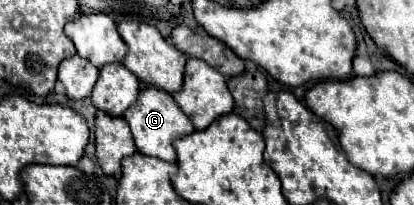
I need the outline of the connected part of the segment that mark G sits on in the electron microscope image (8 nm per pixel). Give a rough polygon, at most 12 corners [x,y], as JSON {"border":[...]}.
{"border":[[139,92],[123,114],[141,154],[175,162],[195,128],[169,92]]}

